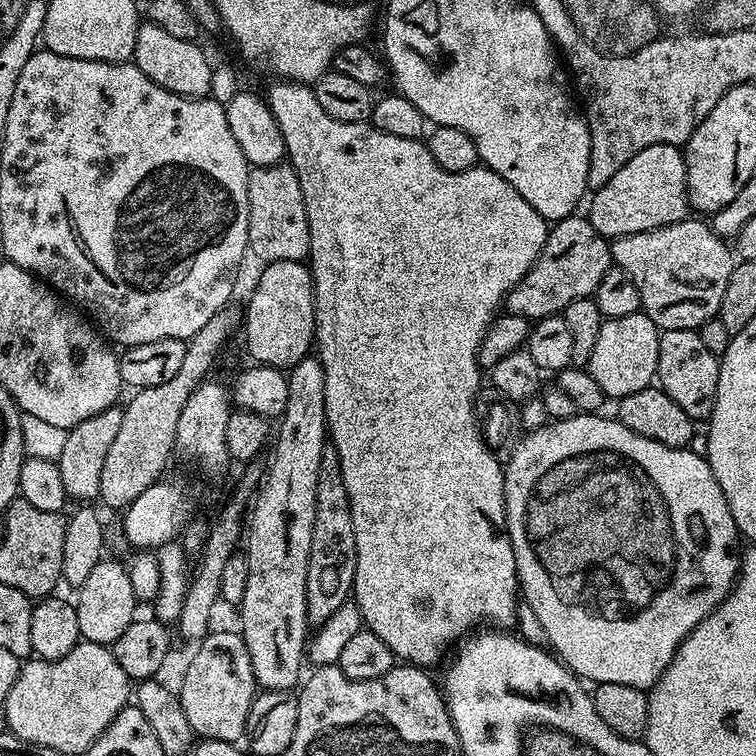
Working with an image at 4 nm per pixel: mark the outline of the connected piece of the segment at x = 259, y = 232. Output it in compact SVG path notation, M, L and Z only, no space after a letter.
M287 162L272 164L268 168L252 168L248 173L248 247L251 255L256 255L264 264L308 260L310 222L306 214L306 202L302 198L298 174Z

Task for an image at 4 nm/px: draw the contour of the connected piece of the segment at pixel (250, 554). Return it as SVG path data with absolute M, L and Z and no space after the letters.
M309 354L298 361L287 373L288 389L286 390L286 406L283 416L279 417L280 433L275 433L276 457L268 468L268 476L263 477L260 493L256 496L256 505L251 505L250 519L246 524L246 555L248 557L248 569L250 578L246 578L246 594L242 594L242 602L238 606L240 620L244 623L242 635L246 642L246 650L250 650L250 666L256 679L257 685L265 692L290 692L301 683L300 671L306 665L306 645L310 639L310 625L308 623L308 611L306 610L306 574L310 566L310 538L314 534L314 510L316 509L316 495L318 494L318 462L322 462L322 450L326 447L326 433L328 423L326 422L326 374L322 370L322 362L315 355Z

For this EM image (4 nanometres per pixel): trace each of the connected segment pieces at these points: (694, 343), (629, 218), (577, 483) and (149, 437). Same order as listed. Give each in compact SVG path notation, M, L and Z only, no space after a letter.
M683 328L682 330L663 330L660 334L660 345L658 346L658 366L656 367L656 380L658 387L686 414L690 414L693 422L704 422L711 417L716 401L718 390L718 374L720 373L720 361L710 350L706 350L699 331Z
M659 144L658 146L646 146L646 150L638 150L606 186L595 189L587 201L588 212L586 219L606 238L625 236L626 234L642 234L646 230L654 230L662 226L670 226L685 219L689 215L688 183L686 182L686 162L684 153L677 145Z
M577 414L565 420L552 420L543 424L541 428L531 429L523 437L513 454L512 459L503 465L504 470L504 501L506 502L506 526L508 527L508 537L514 546L514 558L516 559L516 576L520 579L519 591L522 593L523 603L529 604L534 609L534 614L538 617L538 622L542 622L542 627L546 629L546 638L551 651L558 657L560 663L575 672L581 681L589 682L593 685L605 684L606 682L622 682L622 686L634 686L645 690L652 689L660 681L660 676L670 666L678 646L698 626L698 622L705 620L732 593L732 585L736 583L736 577L740 571L740 556L736 552L736 540L738 533L734 514L730 514L730 506L726 506L726 494L722 494L722 486L718 486L718 478L714 478L714 470L710 470L707 459L701 453L692 451L691 447L671 448L662 446L662 442L654 442L650 438L642 438L634 430L630 430L618 418L607 420L604 414Z
M225 306L198 330L186 343L186 358L182 358L182 366L174 378L162 382L162 386L150 386L131 393L132 401L126 404L122 416L122 426L114 443L110 445L110 454L106 454L106 462L102 465L102 486L98 497L99 503L108 508L127 510L132 503L150 486L160 483L168 468L168 459L174 456L176 435L178 434L178 417L186 406L186 398L194 394L199 384L209 379L211 370L232 327L242 320L241 309Z

